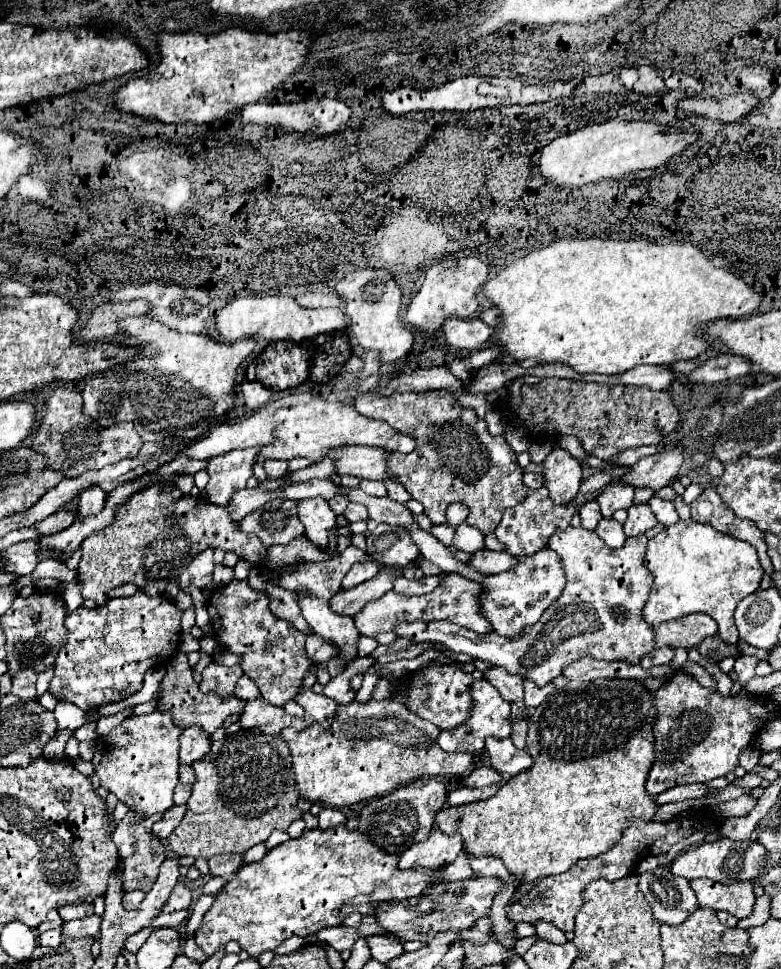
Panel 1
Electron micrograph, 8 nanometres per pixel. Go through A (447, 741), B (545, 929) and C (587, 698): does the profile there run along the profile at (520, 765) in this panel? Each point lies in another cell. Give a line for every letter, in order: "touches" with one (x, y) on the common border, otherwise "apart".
A: touches (494, 738)
B: apart
C: touches (527, 768)

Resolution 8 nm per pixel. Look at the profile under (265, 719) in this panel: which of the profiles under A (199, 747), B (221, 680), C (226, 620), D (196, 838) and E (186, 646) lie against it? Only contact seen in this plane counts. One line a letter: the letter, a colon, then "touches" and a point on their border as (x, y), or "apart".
A: apart
B: apart
C: touches (270, 702)
D: touches (260, 730)
E: apart

